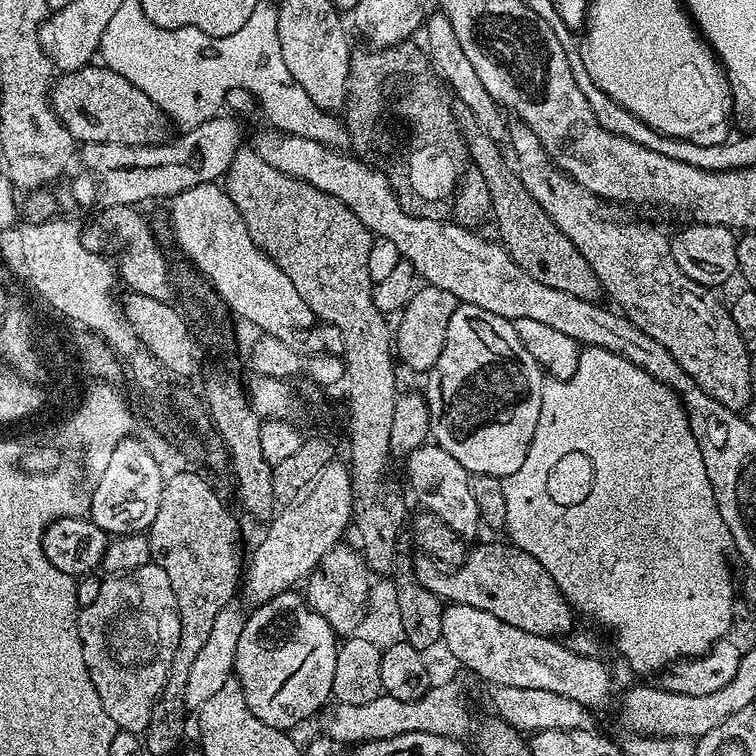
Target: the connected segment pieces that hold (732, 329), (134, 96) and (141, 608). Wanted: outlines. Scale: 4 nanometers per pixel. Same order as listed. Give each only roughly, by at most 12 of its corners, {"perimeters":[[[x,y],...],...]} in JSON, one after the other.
{"perimeters":[[[507,121],[520,181],[638,330],[743,413],[752,360],[669,233],[598,197]],[[123,71],[55,77],[52,108],[81,145],[163,141],[170,121]],[[154,563],[101,582],[80,614],[98,696],[142,734],[178,650]]]}

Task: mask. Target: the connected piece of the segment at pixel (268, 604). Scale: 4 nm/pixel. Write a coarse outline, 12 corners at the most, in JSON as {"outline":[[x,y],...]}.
{"outline":[[299,591],[251,609],[235,679],[266,726],[329,703],[338,637]]}

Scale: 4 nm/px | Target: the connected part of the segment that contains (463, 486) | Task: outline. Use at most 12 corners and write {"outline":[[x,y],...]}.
{"outline":[[435,442],[408,453],[425,509],[470,540],[482,521],[472,476]]}

